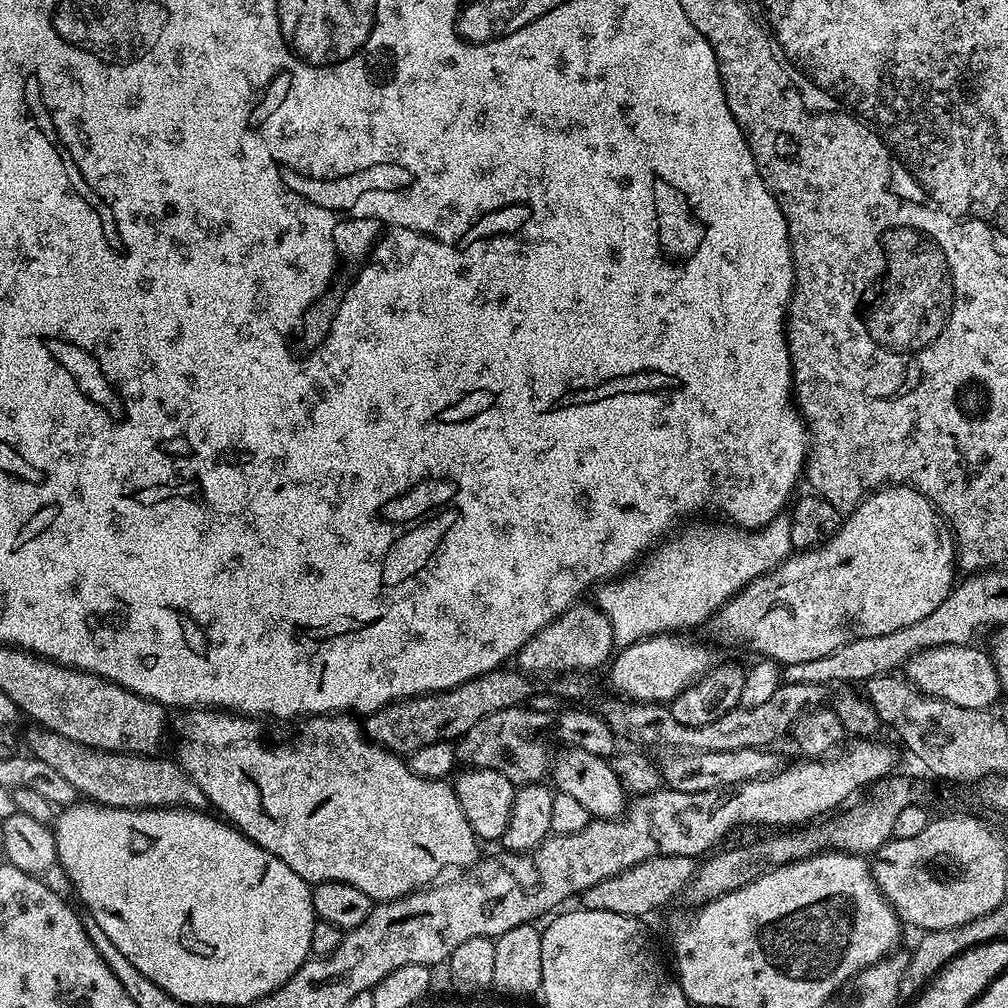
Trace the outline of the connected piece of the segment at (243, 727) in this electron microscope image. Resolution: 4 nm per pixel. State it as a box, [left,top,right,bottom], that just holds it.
[174,710,478,902]

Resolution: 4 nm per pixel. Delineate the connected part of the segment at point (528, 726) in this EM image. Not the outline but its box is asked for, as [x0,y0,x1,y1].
[456,706,553,786]

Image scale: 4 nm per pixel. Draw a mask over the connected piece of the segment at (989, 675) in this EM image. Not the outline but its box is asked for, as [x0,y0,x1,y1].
[903,644,1002,710]

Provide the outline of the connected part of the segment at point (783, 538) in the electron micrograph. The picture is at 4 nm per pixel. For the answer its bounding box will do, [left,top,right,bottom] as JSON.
[594,514,794,650]

